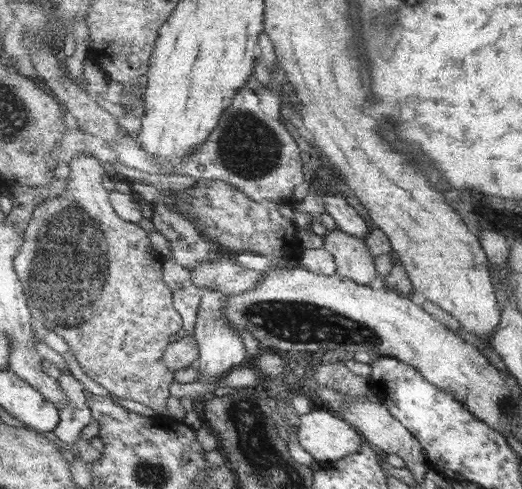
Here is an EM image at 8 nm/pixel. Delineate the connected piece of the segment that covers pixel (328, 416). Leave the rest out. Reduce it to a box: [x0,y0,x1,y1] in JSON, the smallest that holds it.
[298,409,366,464]

